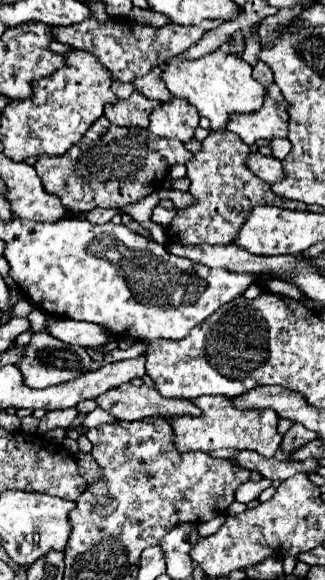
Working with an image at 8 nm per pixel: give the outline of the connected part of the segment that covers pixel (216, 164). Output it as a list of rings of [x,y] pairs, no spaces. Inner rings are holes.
[[[210,132],[210,136],[202,142],[202,150],[194,154],[194,158],[186,164],[188,178],[192,182],[190,192],[196,198],[196,204],[178,210],[172,224],[168,226],[168,236],[174,242],[184,246],[196,244],[232,244],[238,238],[238,230],[246,222],[246,216],[260,204],[282,206],[292,210],[304,210],[302,202],[284,200],[274,194],[270,184],[260,180],[248,168],[250,146],[240,140],[234,132]]]

